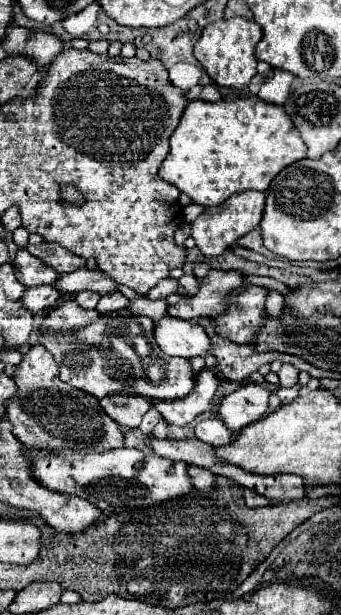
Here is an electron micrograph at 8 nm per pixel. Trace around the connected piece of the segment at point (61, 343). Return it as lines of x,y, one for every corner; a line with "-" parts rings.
69,300
51,310
43,318
43,324
39,326
41,330
39,342
53,354
59,366
59,376
65,384
71,384
95,396
97,400
109,394
139,394
151,400
173,400
187,396
195,388
195,374
191,370
191,362
185,358
165,356
165,352
161,352
161,348
157,348
157,342
153,340
153,320
145,316
139,316
137,324
141,326
143,336
151,346
151,354
147,358
141,358
133,350
133,332
131,332
133,316
111,318
111,322
115,324
115,332
111,332
111,342
103,342
99,346
81,342
77,338
77,330
95,322
99,316
101,314
97,310
79,308
75,300

